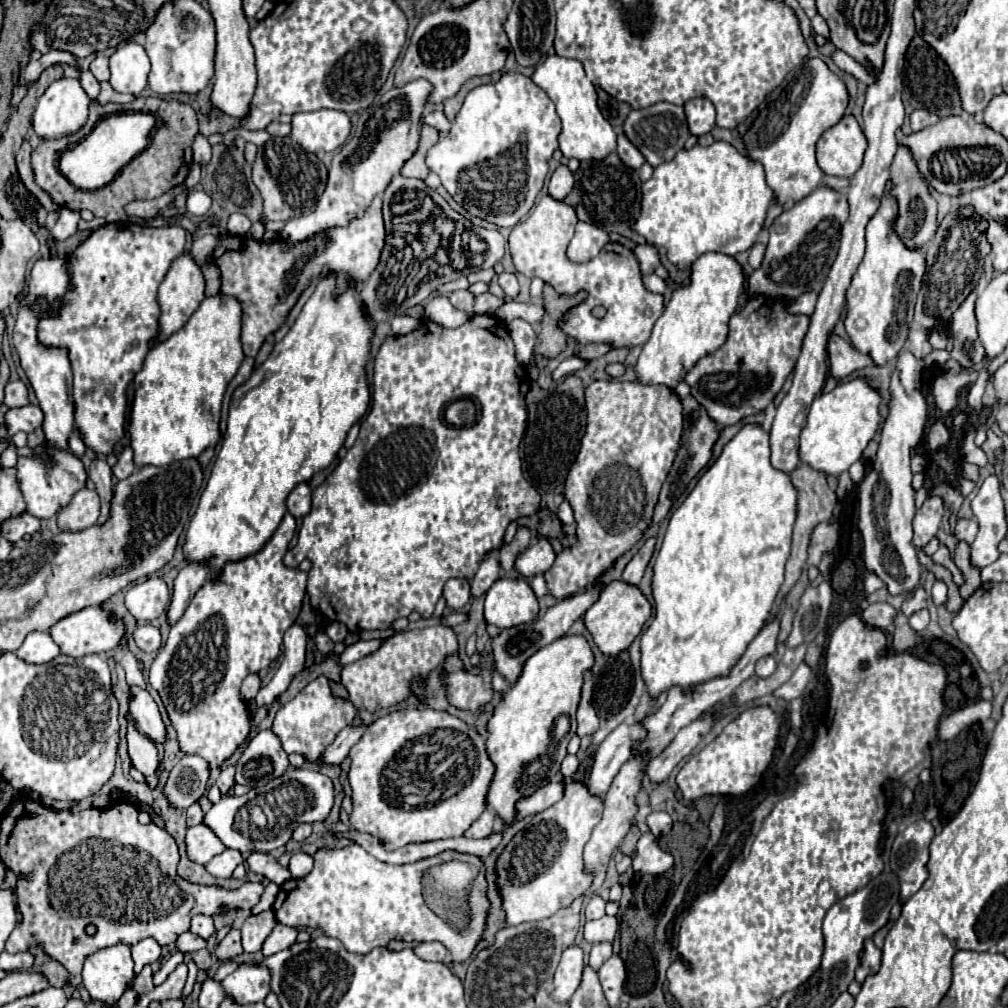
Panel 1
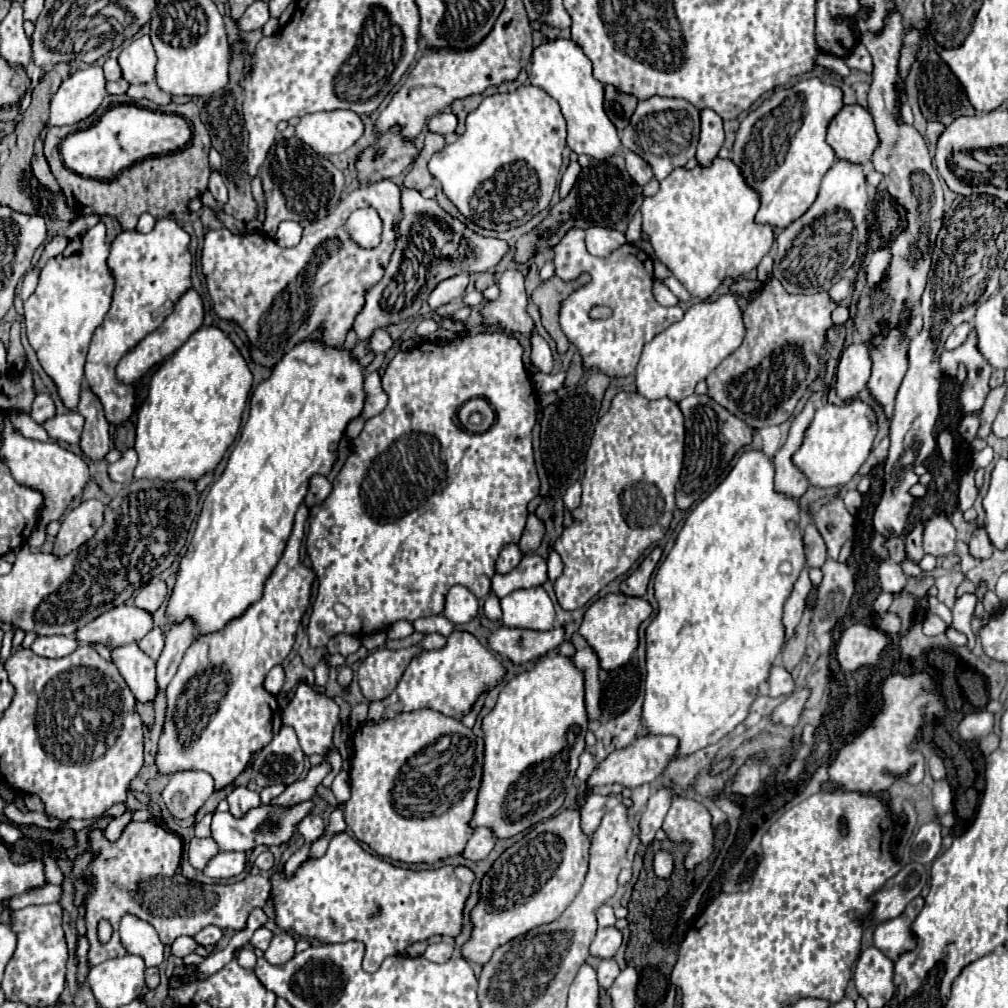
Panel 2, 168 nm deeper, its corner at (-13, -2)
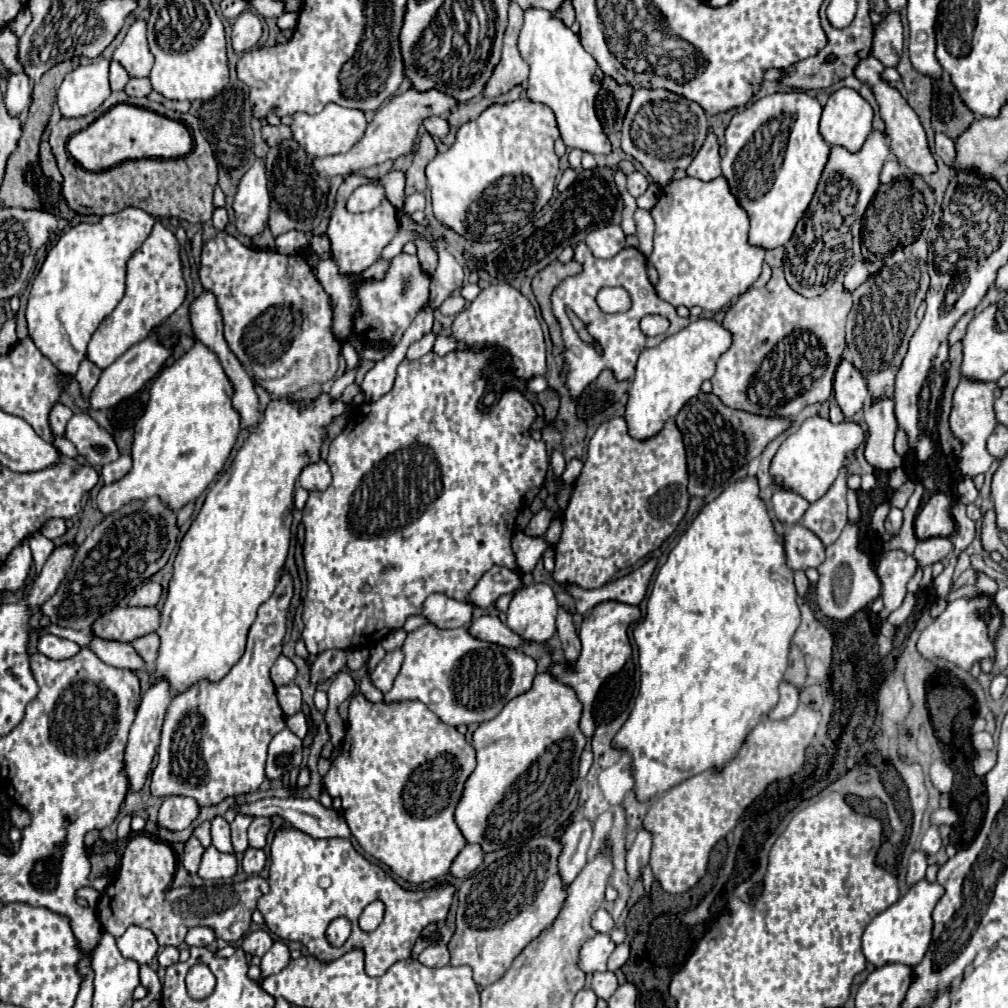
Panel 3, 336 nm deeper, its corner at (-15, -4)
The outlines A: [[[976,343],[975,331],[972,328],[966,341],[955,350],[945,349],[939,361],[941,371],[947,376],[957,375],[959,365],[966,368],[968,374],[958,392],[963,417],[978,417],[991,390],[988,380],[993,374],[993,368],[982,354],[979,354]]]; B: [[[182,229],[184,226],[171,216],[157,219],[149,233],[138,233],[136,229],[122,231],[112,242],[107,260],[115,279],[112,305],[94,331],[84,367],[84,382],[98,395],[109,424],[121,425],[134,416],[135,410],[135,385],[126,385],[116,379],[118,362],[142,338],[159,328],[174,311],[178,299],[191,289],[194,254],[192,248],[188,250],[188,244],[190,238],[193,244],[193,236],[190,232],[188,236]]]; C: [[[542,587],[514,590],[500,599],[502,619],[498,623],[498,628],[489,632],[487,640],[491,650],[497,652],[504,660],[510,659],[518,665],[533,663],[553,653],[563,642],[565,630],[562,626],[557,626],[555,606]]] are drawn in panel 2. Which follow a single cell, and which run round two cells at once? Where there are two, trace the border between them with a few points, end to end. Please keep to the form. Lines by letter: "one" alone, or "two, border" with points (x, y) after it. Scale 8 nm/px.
A: one
B: one
C: two, border (498, 623), (510, 627), (539, 630), (551, 629), (556, 624)

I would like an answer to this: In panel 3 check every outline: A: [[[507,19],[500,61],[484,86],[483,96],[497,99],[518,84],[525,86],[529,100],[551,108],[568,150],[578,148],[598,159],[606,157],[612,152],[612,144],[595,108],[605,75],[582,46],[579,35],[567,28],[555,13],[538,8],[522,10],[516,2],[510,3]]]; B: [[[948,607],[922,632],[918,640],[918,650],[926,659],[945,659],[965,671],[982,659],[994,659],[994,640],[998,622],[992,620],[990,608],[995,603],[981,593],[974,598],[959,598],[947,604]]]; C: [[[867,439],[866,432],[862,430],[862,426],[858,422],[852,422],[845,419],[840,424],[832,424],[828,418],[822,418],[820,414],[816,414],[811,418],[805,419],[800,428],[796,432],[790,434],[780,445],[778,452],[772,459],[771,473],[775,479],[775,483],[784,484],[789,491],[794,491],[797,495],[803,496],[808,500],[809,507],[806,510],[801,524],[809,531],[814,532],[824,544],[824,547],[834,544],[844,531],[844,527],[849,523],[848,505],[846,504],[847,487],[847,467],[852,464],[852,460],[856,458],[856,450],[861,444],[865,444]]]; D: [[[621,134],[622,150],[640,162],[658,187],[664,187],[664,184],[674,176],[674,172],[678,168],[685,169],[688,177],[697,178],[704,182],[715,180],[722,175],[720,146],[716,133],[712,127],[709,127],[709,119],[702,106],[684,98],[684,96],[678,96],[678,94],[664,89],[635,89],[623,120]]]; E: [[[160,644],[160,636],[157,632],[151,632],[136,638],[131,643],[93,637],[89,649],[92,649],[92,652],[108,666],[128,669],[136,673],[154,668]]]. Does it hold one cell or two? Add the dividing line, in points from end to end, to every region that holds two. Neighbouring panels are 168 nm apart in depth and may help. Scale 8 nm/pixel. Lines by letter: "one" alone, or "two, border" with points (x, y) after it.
A: two, border (525, 10), (516, 41), (519, 54), (528, 66), (525, 86)
B: one
C: two, border (846, 468), (843, 467), (838, 472), (830, 487), (822, 495), (809, 503)
D: two, border (709, 127), (706, 130), (703, 143), (684, 168)
E: two, border (131, 643), (135, 652), (148, 668)

